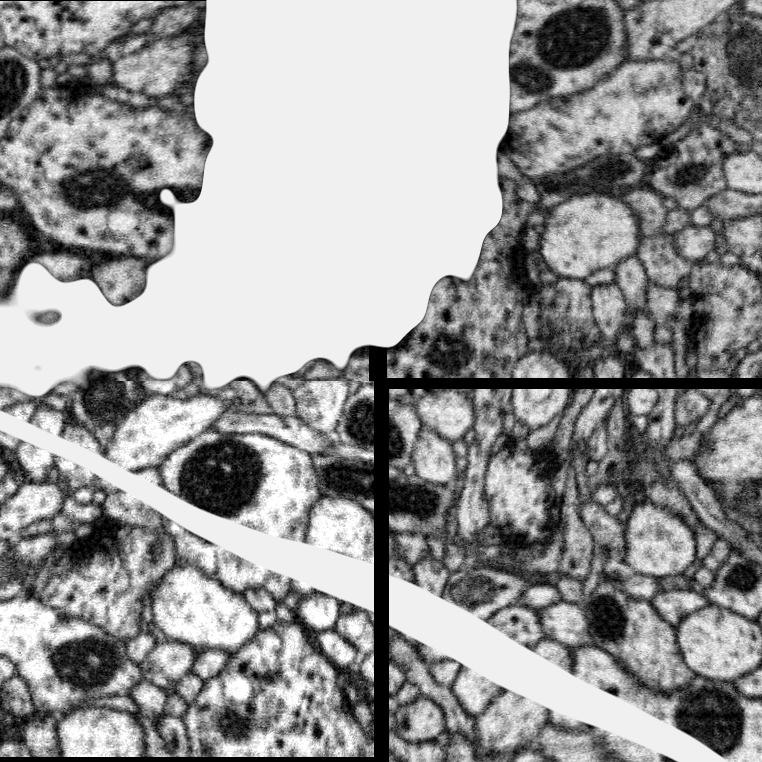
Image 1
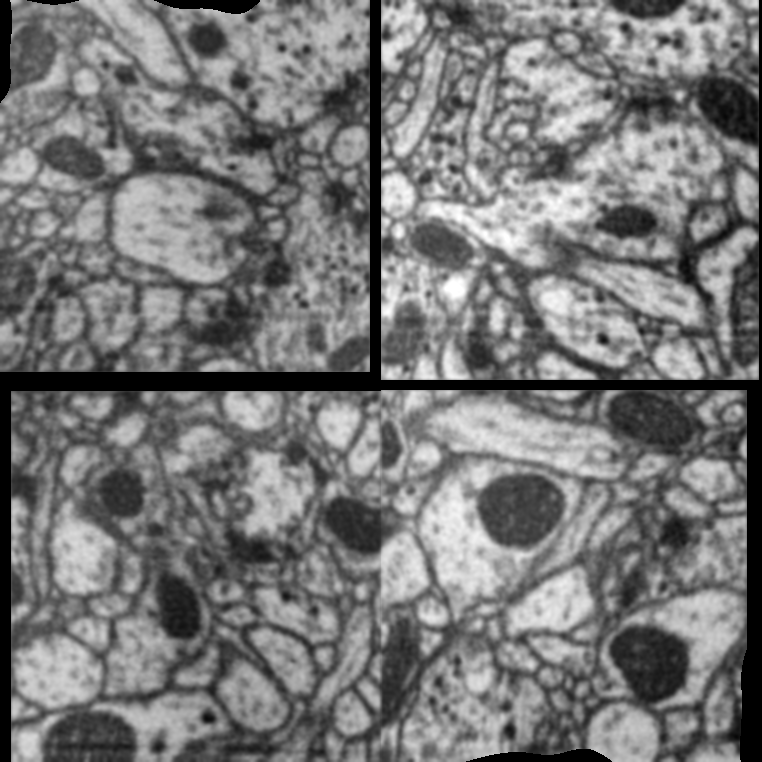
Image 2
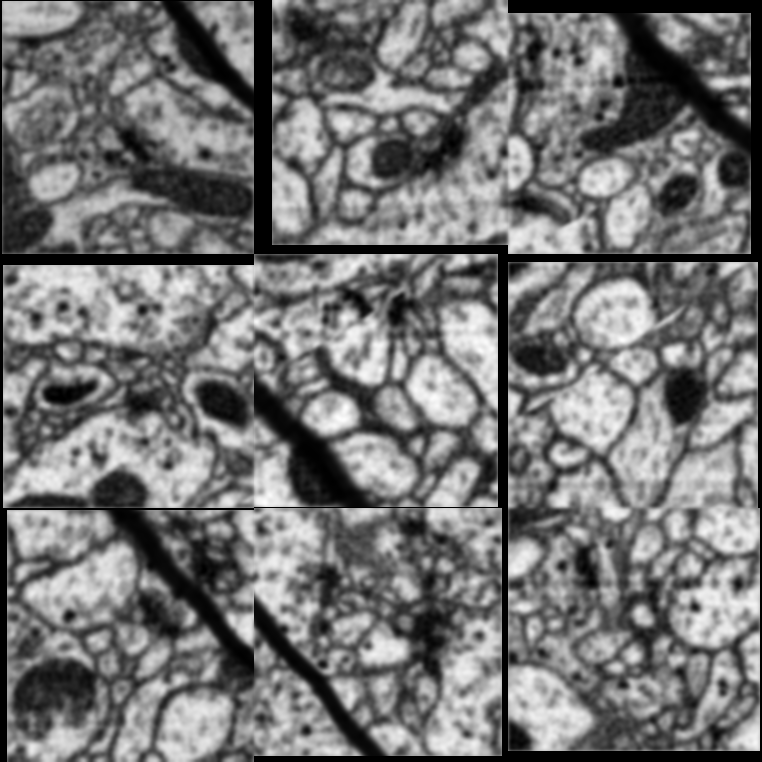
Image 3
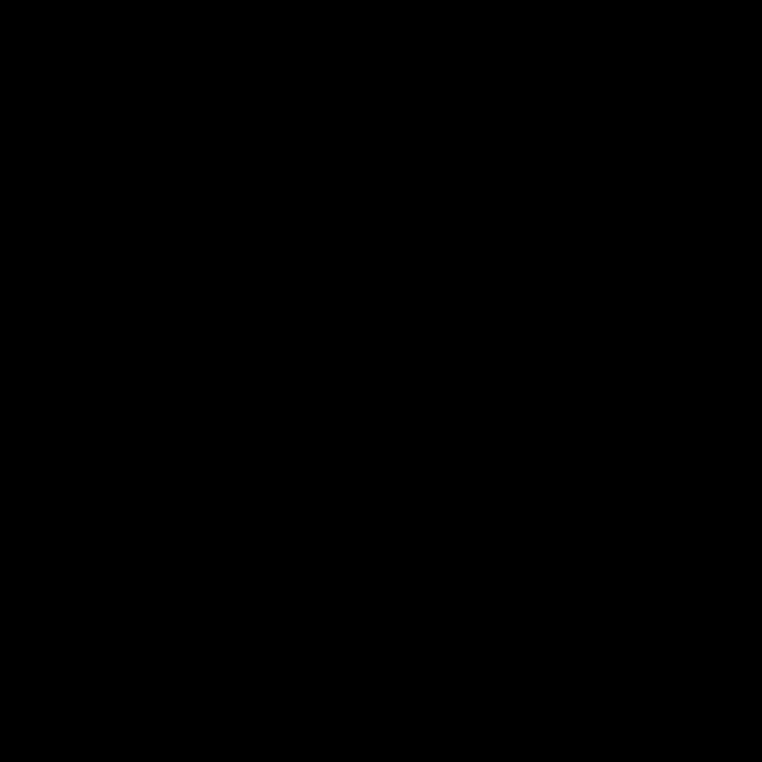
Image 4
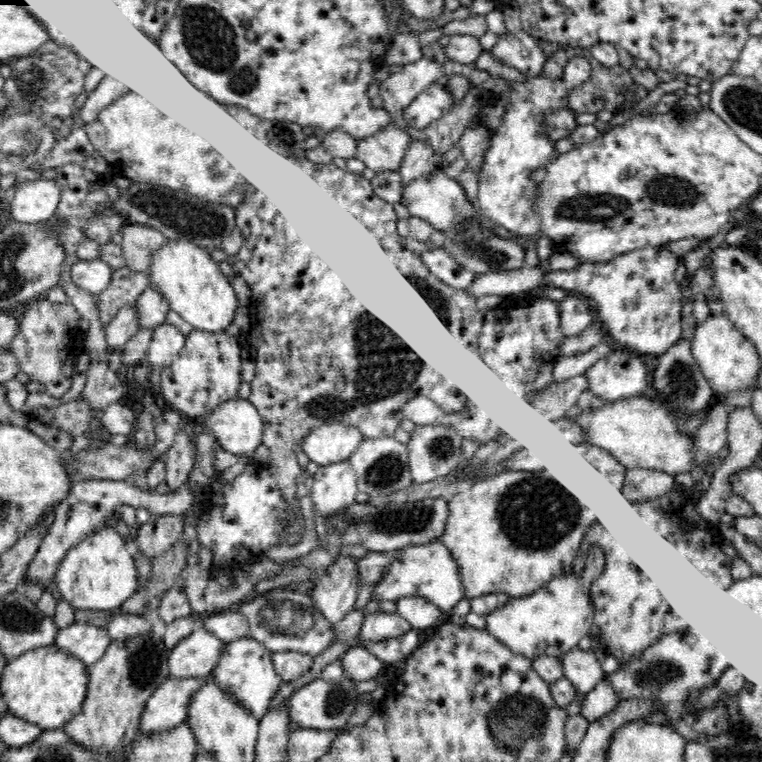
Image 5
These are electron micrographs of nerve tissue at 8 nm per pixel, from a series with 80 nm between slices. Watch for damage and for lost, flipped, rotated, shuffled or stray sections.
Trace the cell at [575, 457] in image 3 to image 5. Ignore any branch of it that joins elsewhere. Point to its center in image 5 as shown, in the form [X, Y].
[14, 732]

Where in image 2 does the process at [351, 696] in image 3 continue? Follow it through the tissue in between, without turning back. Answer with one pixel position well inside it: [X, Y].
[351, 146]

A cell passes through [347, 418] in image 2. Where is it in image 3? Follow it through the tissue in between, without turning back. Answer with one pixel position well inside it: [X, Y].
[603, 178]

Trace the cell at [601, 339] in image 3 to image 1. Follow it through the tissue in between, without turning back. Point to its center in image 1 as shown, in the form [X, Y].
[658, 545]

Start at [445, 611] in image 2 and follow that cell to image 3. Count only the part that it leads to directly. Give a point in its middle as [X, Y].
[470, 55]

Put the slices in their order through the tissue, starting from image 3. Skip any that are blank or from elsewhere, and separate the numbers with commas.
3, 5, 1, 2

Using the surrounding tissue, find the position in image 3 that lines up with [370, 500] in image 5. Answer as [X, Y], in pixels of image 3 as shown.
[663, 216]

